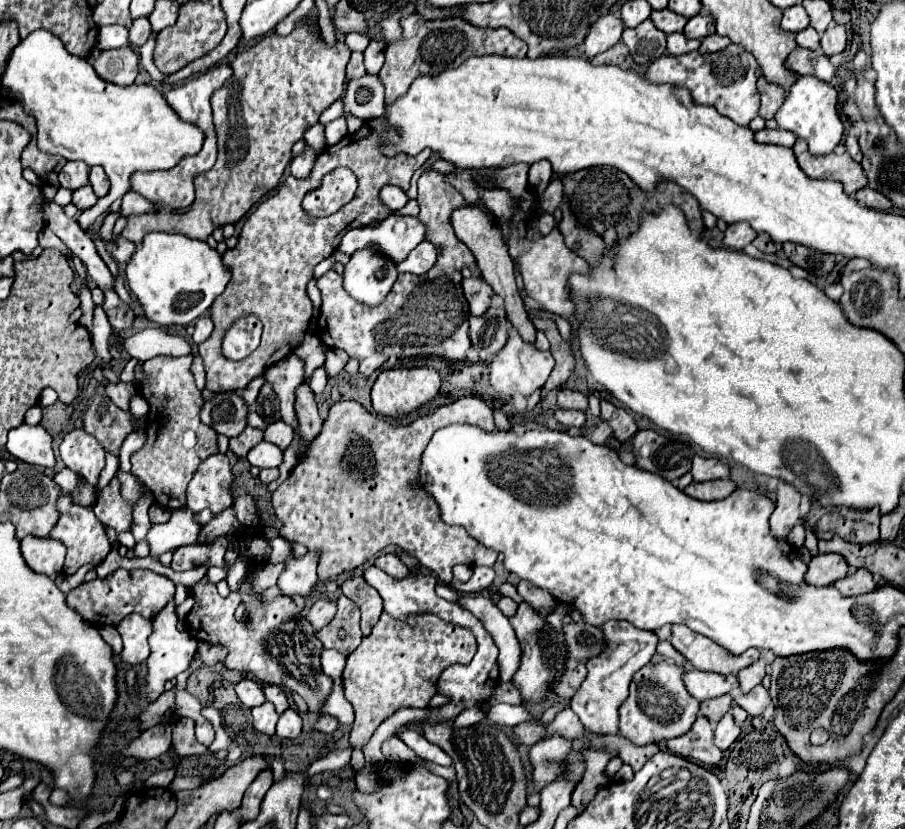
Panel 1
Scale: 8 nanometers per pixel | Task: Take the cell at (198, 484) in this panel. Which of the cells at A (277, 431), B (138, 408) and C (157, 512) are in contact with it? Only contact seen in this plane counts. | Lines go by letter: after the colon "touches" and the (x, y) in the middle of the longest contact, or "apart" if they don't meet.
A: apart
B: apart
C: apart

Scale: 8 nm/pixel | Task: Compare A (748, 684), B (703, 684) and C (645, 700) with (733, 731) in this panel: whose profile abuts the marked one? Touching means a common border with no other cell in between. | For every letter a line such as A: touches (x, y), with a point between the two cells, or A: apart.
A: apart
B: apart
C: apart

